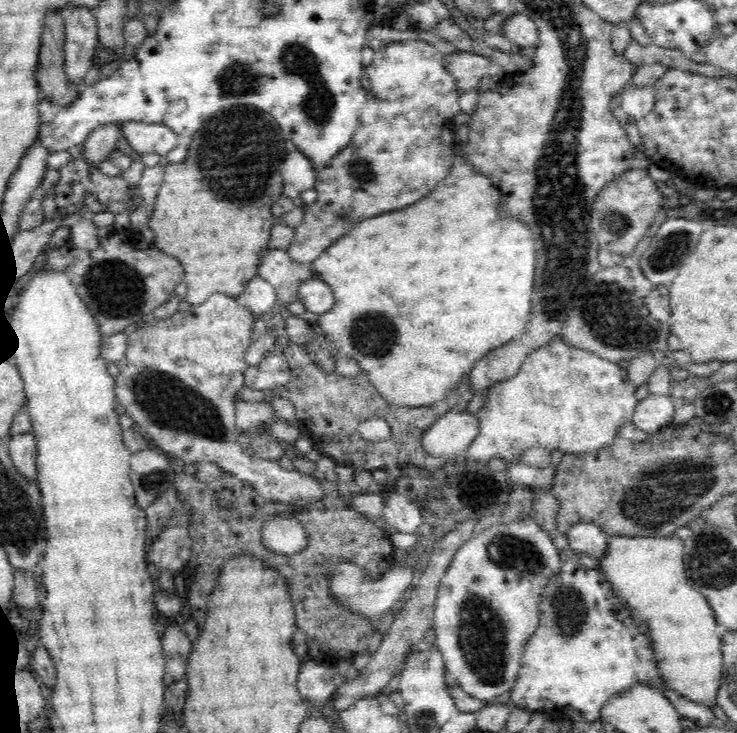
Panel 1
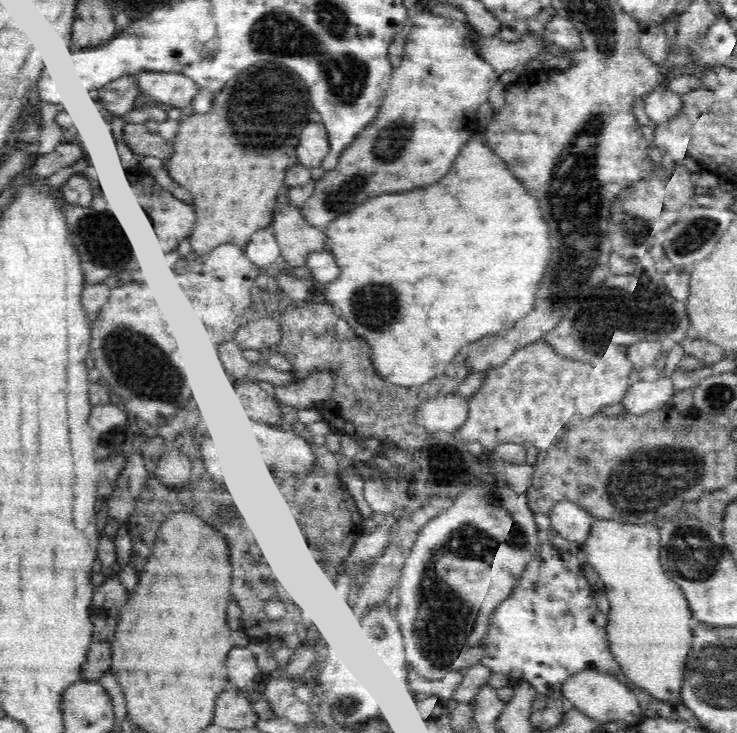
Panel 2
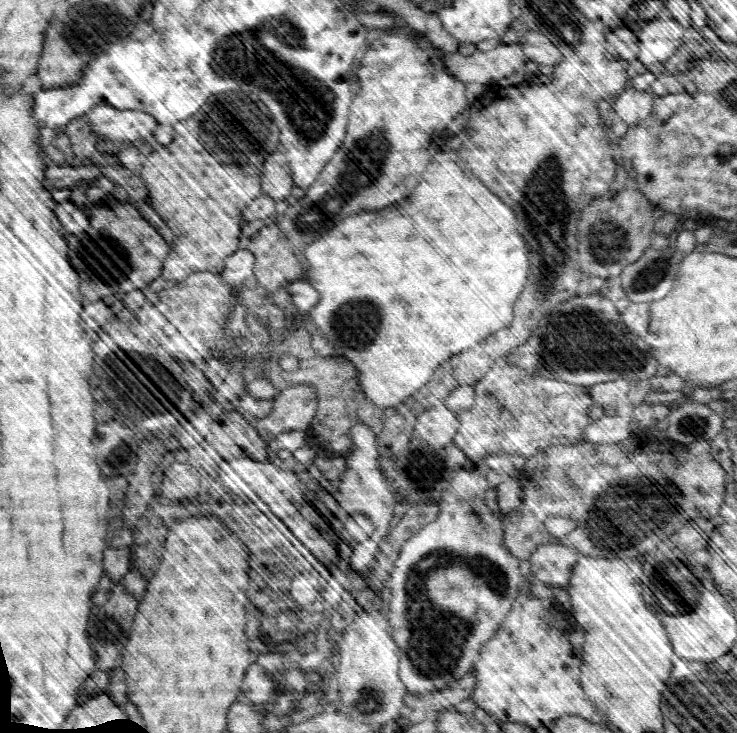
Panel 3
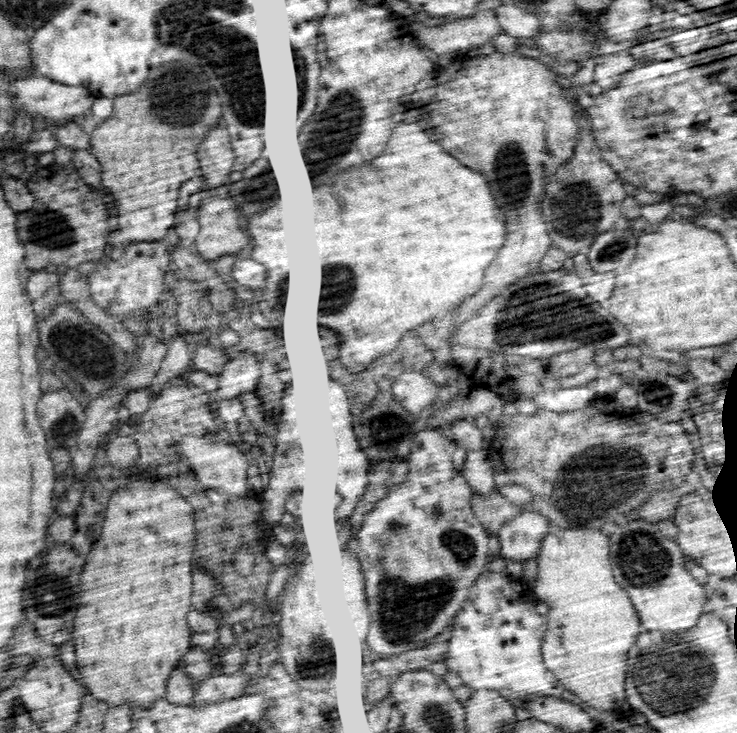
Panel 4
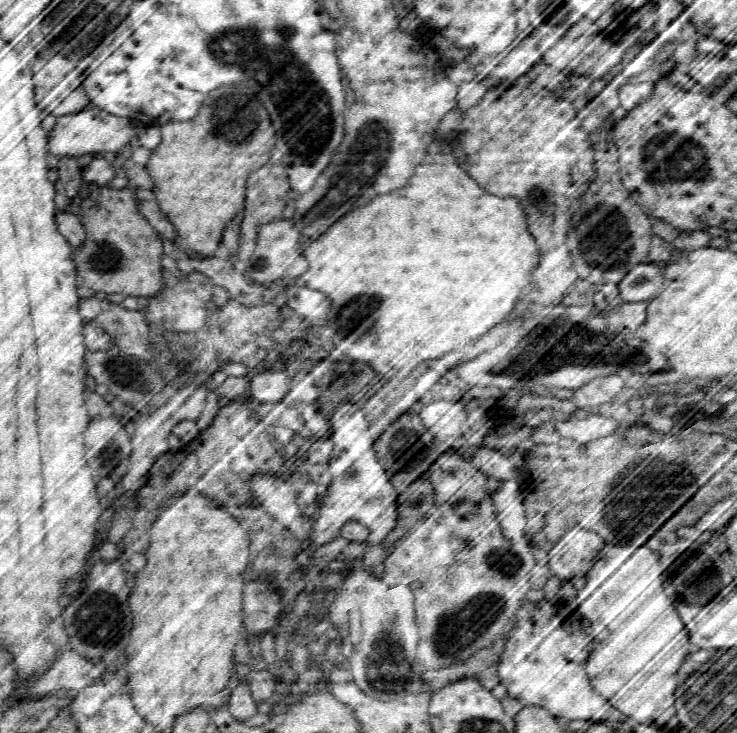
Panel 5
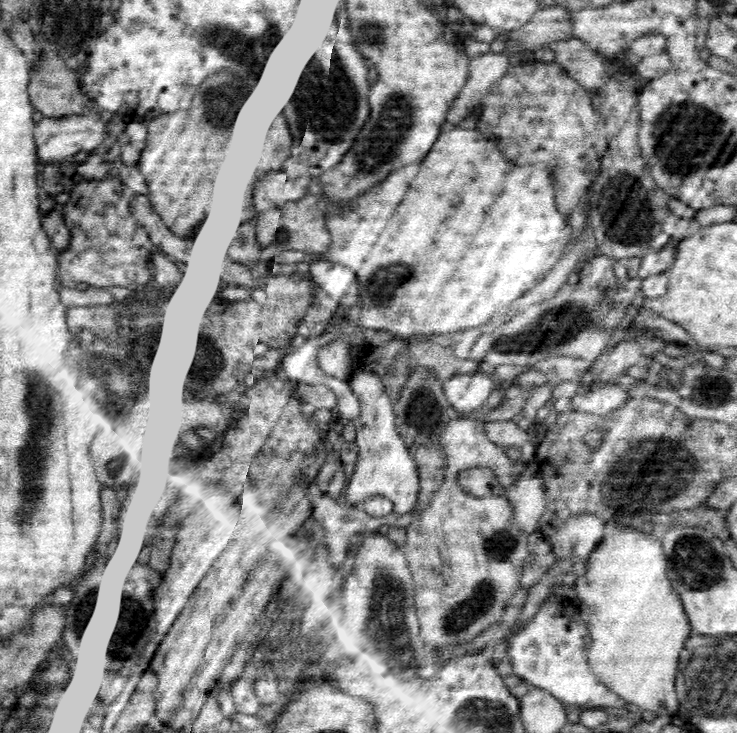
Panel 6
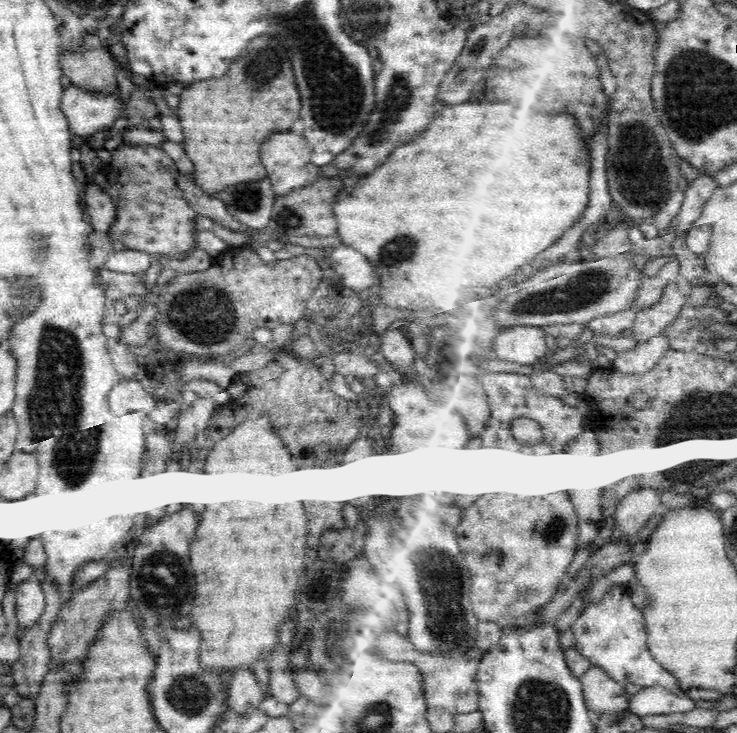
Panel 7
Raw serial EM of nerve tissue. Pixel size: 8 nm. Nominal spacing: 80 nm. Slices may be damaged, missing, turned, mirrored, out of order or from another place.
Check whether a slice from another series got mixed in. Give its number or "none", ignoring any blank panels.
none

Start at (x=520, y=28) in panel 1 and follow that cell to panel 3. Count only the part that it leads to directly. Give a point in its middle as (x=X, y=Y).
(x=537, y=47)

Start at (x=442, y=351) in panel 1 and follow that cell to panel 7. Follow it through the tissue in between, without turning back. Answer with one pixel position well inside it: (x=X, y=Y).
(x=451, y=223)

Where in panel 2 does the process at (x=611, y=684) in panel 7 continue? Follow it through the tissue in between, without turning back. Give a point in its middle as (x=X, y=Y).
(x=515, y=723)

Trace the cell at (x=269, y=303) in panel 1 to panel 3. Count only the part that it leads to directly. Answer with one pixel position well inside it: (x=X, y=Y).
(x=238, y=273)

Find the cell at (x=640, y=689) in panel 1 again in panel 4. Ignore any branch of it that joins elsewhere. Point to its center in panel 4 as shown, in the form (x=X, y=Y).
(x=576, y=721)

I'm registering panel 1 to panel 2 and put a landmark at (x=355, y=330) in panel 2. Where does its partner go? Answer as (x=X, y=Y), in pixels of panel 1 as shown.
(x=362, y=355)

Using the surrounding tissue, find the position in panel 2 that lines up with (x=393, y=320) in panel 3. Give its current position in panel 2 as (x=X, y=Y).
(x=416, y=298)

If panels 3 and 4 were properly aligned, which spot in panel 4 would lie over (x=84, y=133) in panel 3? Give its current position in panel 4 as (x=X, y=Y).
(x=26, y=107)

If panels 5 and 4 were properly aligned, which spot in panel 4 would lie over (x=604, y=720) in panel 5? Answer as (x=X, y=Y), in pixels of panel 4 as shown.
(x=559, y=699)

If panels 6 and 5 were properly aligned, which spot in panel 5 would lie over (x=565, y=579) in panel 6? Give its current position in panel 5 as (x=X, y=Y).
(x=568, y=591)

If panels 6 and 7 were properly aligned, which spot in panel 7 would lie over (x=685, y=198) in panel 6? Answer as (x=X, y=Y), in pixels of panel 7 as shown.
(x=697, y=158)

